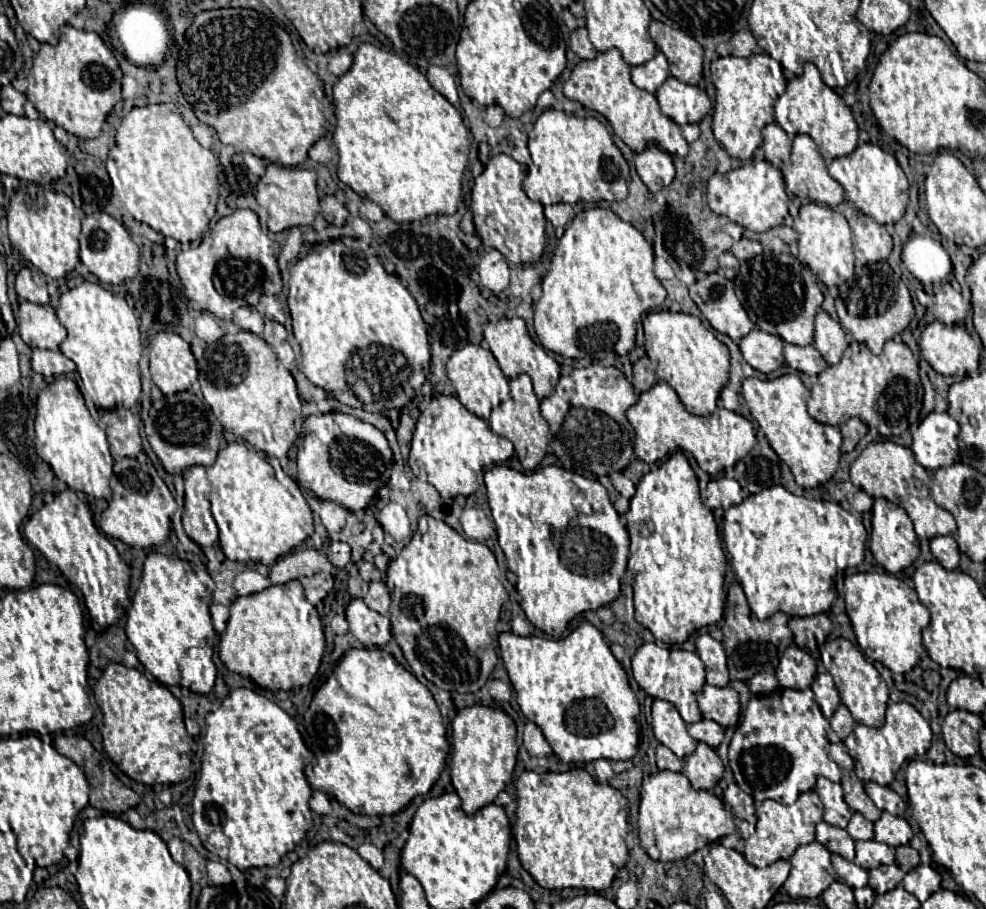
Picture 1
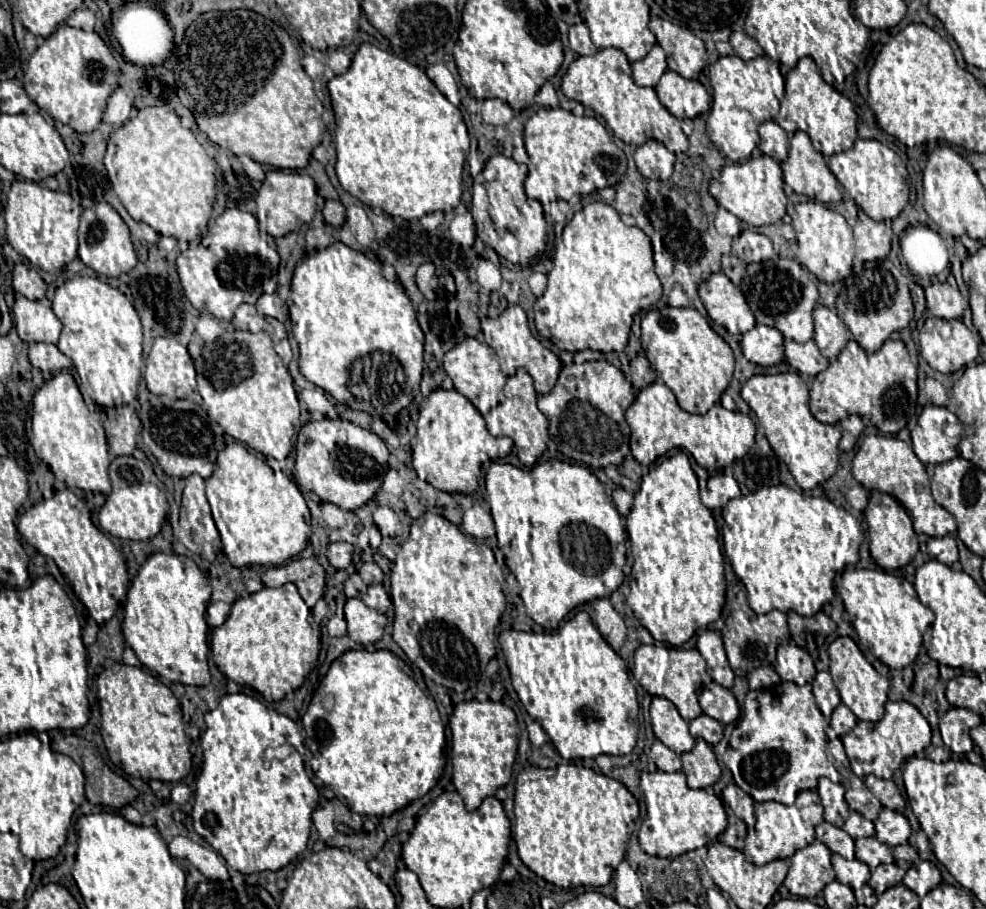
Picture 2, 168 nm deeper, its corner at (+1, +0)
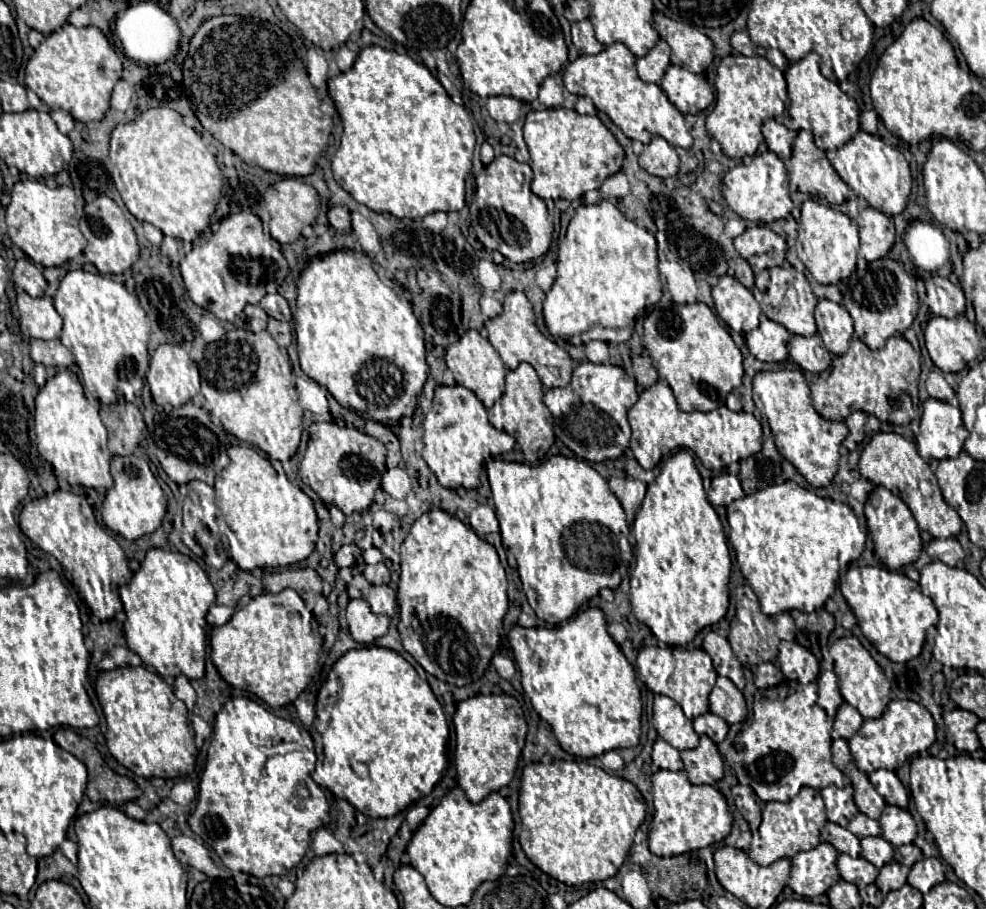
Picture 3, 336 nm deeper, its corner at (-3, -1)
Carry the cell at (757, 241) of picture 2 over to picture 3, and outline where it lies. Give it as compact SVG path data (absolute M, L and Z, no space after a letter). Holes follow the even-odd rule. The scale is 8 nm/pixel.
M765 225L745 229L743 235L735 237L735 249L755 269L779 267L785 263L787 243L783 237L773 233Z

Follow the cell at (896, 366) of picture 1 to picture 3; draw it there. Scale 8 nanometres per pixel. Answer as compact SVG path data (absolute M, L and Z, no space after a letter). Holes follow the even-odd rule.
M901 335L891 337L887 345L877 351L869 349L859 339L851 339L845 357L833 357L827 375L819 377L819 381L811 385L813 407L821 417L831 421L843 421L853 411L865 411L891 425L909 425L919 413L915 411L915 405L919 403L917 383L920 373L920 354Z

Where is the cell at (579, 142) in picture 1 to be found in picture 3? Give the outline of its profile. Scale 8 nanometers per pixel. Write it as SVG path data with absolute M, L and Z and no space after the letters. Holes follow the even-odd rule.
M563 107L529 111L523 135L533 171L531 191L541 199L579 199L585 191L599 189L609 175L621 169L625 159L623 147L597 115L579 115L577 111Z

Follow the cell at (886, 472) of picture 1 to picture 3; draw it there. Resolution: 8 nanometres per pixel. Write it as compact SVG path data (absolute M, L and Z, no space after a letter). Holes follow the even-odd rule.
M893 431L891 433L875 433L861 453L859 469L865 479L869 479L875 485L887 487L893 495L901 497L907 503L907 507L911 509L913 517L917 519L919 529L929 531L937 539L947 539L947 537L959 535L963 521L957 515L957 511L945 503L933 471L919 457L917 445L913 441L909 441L903 435L893 433Z

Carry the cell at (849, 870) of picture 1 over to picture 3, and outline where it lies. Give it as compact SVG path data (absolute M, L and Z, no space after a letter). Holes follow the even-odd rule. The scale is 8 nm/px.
M845 853L839 855L837 867L839 867L841 879L857 885L859 891L863 891L867 885L871 885L877 879L877 873L879 873L879 869L875 865L871 865L867 859L863 859L863 857L853 859Z

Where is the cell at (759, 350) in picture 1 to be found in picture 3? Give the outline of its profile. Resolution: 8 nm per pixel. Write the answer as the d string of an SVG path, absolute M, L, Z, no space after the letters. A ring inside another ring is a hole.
M763 317L759 327L745 335L745 341L759 361L783 361L789 355L789 337L791 333L781 323Z

